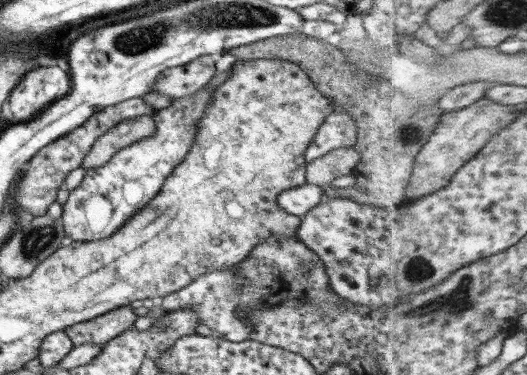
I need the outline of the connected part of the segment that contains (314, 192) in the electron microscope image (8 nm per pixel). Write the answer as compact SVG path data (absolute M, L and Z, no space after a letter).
M304 184L280 193L278 206L290 215L303 217L324 200L324 191L320 186Z

